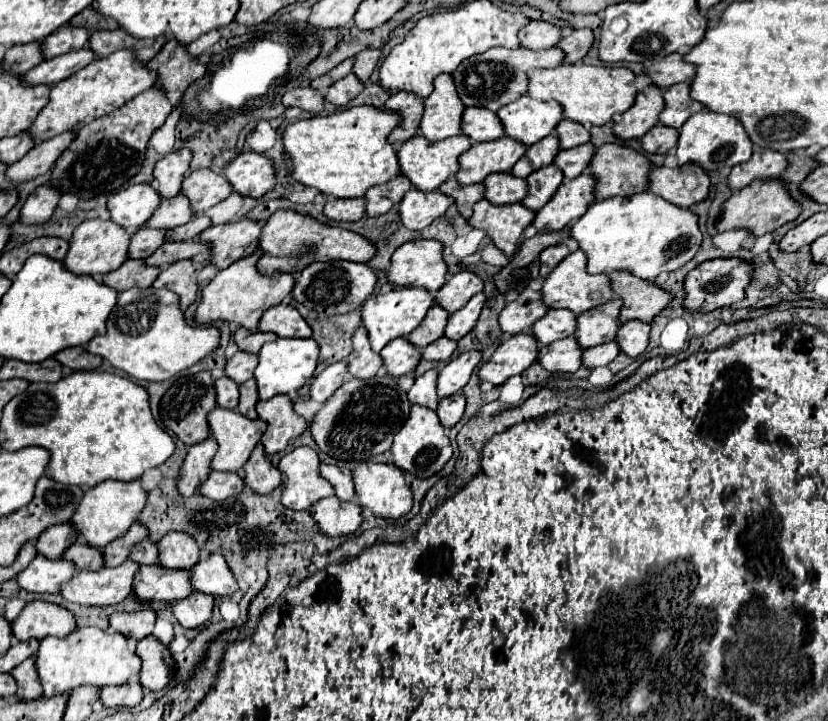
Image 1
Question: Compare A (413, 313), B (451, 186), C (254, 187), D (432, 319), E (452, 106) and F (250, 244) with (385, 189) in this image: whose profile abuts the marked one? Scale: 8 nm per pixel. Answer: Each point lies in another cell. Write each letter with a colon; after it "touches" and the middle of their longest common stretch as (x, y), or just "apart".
A: apart
B: apart
C: apart
D: apart
E: apart
F: apart

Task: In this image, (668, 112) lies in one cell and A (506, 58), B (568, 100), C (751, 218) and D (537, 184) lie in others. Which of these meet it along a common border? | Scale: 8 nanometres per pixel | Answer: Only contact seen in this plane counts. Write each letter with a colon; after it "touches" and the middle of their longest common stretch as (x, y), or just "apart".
A: apart
B: apart
C: apart
D: apart

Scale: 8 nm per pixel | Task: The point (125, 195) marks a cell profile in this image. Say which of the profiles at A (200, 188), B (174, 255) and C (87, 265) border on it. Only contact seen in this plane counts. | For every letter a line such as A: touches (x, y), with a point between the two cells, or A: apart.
A: apart
B: apart
C: touches (120, 226)

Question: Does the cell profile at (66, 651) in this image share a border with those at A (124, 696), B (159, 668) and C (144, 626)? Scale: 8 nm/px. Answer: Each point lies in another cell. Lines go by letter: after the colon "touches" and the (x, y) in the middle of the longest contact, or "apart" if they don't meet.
A: touches (119, 684)
B: touches (137, 659)
C: touches (122, 635)

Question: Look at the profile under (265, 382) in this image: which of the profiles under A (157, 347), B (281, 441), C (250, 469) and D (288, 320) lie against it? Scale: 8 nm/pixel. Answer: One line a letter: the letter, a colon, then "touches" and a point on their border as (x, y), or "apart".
A: apart
B: touches (272, 396)
C: apart
D: touches (294, 338)

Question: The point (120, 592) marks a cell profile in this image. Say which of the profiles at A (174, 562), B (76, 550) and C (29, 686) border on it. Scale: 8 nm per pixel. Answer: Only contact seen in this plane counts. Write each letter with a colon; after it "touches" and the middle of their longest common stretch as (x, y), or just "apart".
A: apart
B: touches (91, 571)
C: apart

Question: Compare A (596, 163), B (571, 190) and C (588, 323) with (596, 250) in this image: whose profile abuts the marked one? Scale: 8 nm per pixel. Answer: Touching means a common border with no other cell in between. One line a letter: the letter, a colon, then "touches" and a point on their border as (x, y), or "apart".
A: touches (620, 196)
B: touches (582, 213)
C: apart

